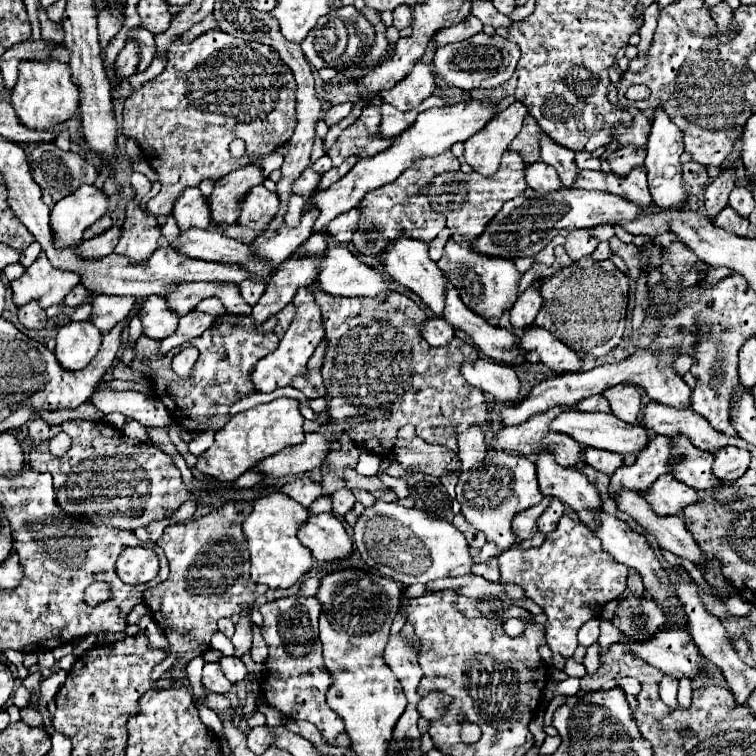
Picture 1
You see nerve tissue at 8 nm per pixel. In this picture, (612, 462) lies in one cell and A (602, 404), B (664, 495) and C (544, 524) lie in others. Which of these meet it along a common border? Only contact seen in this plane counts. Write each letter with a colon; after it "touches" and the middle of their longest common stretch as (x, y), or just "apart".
A: apart
B: apart
C: apart

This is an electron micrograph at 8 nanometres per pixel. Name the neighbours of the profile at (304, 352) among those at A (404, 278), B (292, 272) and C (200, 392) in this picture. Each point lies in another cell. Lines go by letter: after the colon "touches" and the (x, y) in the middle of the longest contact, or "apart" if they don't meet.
A: apart
B: touches (297, 291)
C: touches (257, 361)

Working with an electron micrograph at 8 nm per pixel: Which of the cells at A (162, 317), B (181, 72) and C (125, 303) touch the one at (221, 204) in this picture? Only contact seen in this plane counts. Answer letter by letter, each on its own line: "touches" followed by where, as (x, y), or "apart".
A: apart
B: touches (235, 169)
C: apart

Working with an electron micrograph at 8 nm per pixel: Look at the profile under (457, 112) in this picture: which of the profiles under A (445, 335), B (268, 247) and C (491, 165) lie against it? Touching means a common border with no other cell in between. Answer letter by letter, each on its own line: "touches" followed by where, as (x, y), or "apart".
A: apart
B: touches (315, 218)
C: touches (480, 129)

